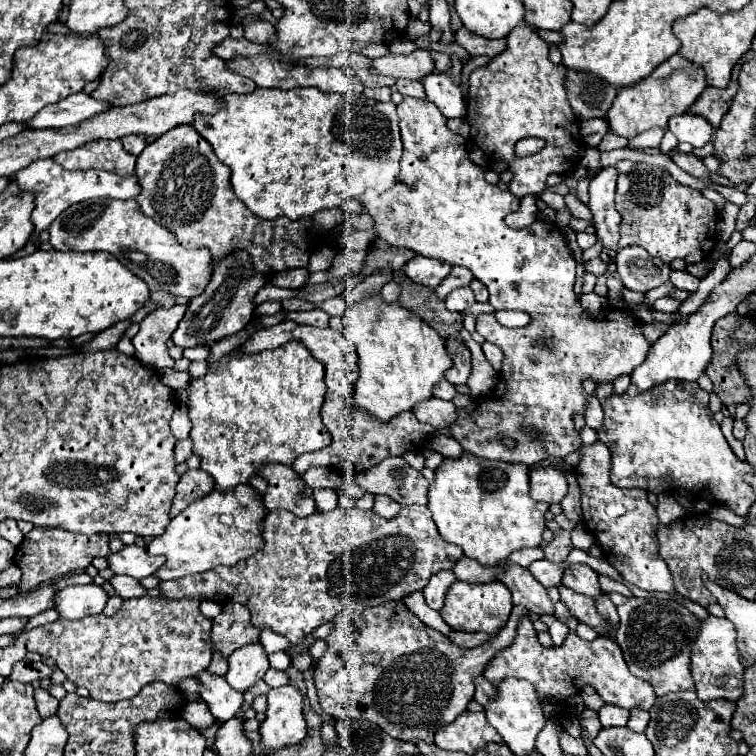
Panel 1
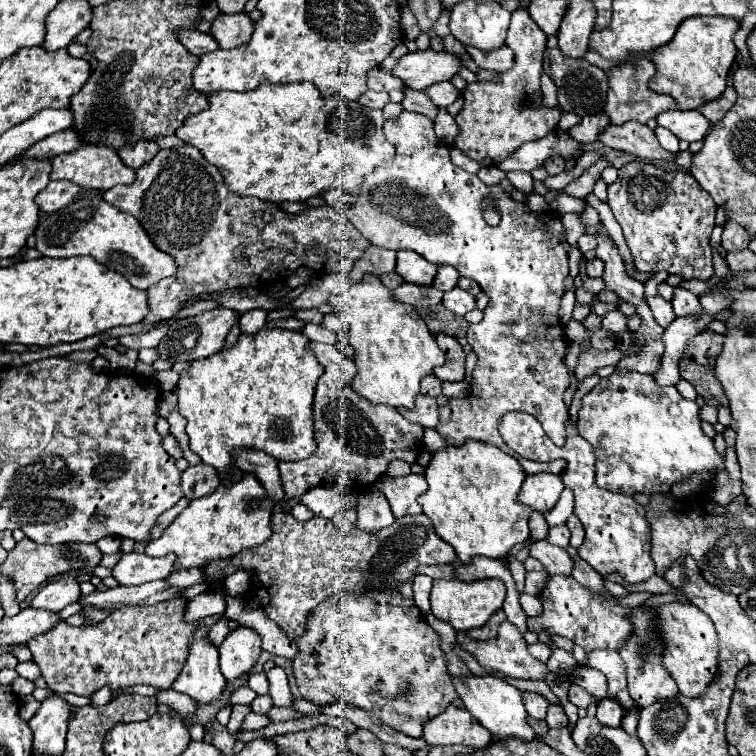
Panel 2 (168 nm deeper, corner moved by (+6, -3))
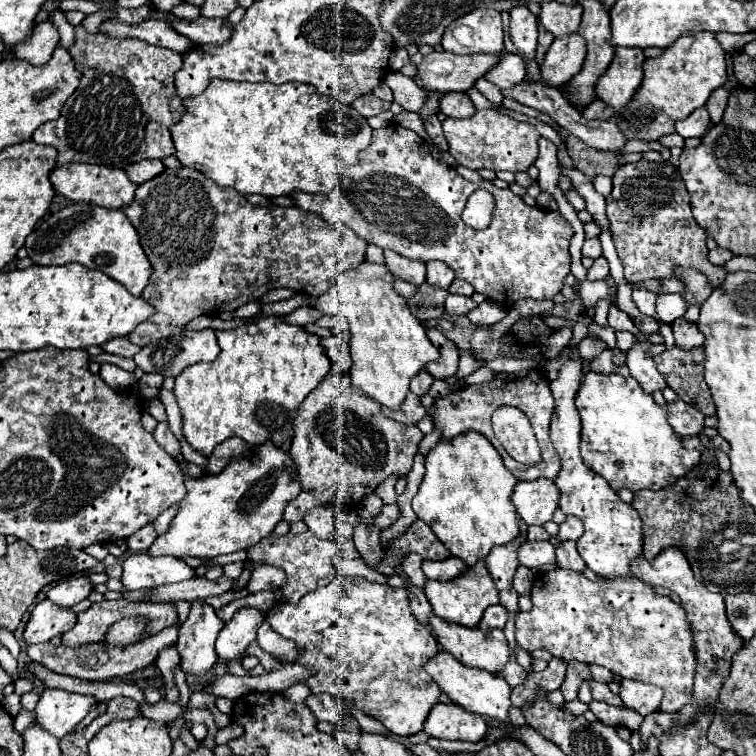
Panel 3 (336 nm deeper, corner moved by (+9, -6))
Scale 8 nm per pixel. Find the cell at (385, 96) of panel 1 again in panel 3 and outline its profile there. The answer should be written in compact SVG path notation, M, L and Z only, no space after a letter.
M368 93L368 95L362 95L360 99L356 99L356 103L352 103L352 107L364 117L372 117L382 111L388 111L390 103L384 99L378 99L374 93Z

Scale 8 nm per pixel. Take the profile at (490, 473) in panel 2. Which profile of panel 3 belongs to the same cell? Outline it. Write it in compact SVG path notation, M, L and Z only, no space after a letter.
M472 431L450 441L440 441L426 455L426 475L412 499L412 509L418 519L432 527L454 557L472 567L492 547L506 545L520 535L518 513L510 503L516 483L518 479L508 473L490 441Z

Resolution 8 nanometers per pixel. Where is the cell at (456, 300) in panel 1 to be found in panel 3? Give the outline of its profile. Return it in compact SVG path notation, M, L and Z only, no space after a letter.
M448 295L446 297L446 313L448 315L466 315L468 311L472 311L476 307L476 303L470 299L470 297L464 297L464 295Z

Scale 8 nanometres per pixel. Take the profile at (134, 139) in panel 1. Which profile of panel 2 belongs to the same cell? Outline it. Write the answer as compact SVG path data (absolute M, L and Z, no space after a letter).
M139 142L139 144L135 144L135 146L121 148L121 150L119 150L119 158L123 160L125 166L137 170L137 168L141 168L143 164L147 164L149 160L153 160L159 150L161 150L161 148L159 148L155 142Z

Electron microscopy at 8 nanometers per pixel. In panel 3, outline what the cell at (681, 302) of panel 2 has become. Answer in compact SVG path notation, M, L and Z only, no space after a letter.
M676 319L672 323L674 329L674 339L676 345L682 349L692 349L692 347L700 347L704 343L704 335L700 333L696 323L690 323L686 319Z

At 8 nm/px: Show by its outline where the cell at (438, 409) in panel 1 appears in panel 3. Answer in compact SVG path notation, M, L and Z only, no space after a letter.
M408 393L404 405L402 405L398 411L392 411L392 409L384 407L382 413L384 413L386 417L398 421L398 423L404 423L404 425L416 425L422 417L428 415L428 411L426 411L426 407L422 405L420 397L418 397L418 395L412 395L412 393Z

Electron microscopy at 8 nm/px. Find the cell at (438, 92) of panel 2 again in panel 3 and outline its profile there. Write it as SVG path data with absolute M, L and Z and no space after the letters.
M444 93L440 97L440 111L446 117L456 117L456 119L464 119L470 117L474 113L474 105L468 99L466 93Z

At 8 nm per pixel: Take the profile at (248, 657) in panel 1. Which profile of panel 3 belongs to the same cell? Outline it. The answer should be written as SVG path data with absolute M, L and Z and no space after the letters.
M242 607L240 611L236 611L236 615L228 623L224 623L222 631L218 633L216 641L218 659L222 659L224 663L242 659L250 643L256 641L256 631L262 621L264 615L254 607Z

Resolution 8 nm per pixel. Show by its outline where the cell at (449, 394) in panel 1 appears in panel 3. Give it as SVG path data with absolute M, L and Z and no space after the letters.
M422 369L422 371L412 379L412 383L410 383L410 391L412 391L414 395L422 397L422 395L428 393L428 389L432 387L432 383L434 383L434 377L428 375L428 371Z

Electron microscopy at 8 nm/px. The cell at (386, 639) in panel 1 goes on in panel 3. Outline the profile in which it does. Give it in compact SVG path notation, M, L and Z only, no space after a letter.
M338 575L330 585L318 587L316 591L304 595L300 603L282 603L274 607L266 619L276 633L296 643L300 653L296 663L312 667L312 679L304 681L312 693L332 693L334 697L352 701L354 709L360 709L366 715L378 719L394 735L408 737L422 731L430 709L442 693L424 671L428 659L438 653L438 643L428 637L430 633L414 619L406 589L370 583L364 577Z

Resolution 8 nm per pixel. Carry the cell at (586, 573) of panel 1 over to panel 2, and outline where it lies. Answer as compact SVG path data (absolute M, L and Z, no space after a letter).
M539 540L539 542L533 542L529 546L529 556L531 558L537 558L549 572L549 576L555 576L555 574L571 574L571 568L573 568L573 560L571 556L555 546L555 544L549 544L547 540Z

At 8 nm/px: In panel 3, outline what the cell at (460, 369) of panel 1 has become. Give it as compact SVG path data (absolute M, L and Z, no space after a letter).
M428 329L428 337L438 347L440 359L434 361L434 363L428 363L426 371L434 379L450 379L450 377L454 377L456 371L458 371L458 357L460 357L458 347L448 337L444 337L438 329Z

